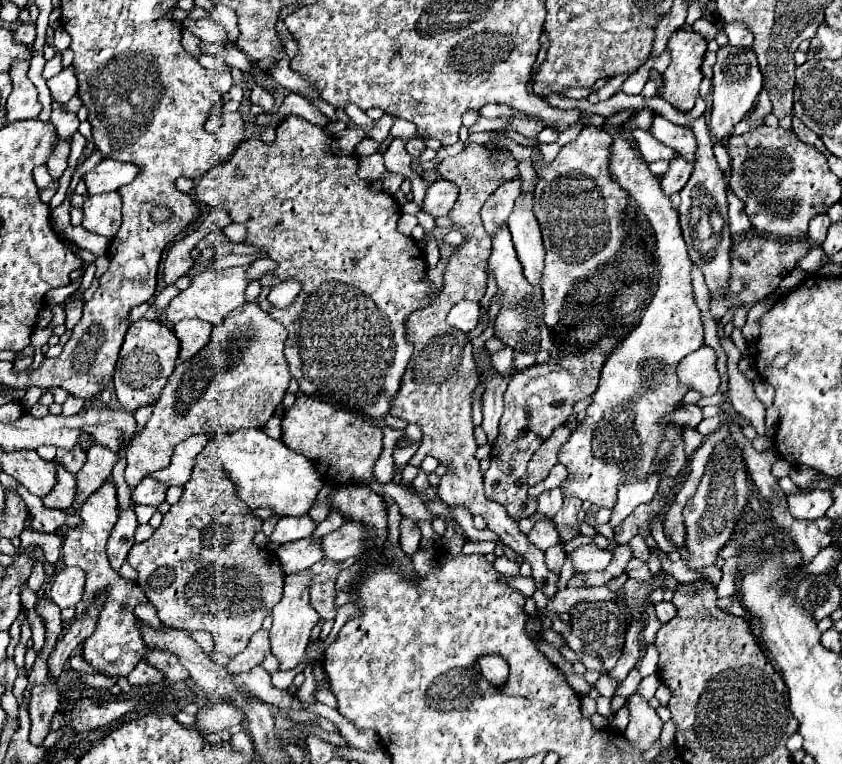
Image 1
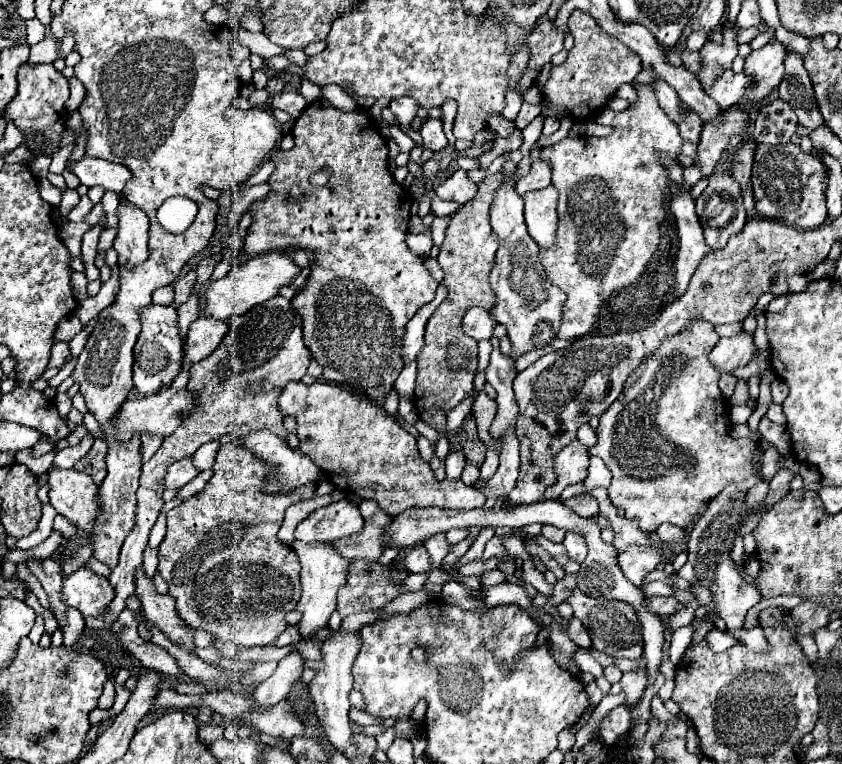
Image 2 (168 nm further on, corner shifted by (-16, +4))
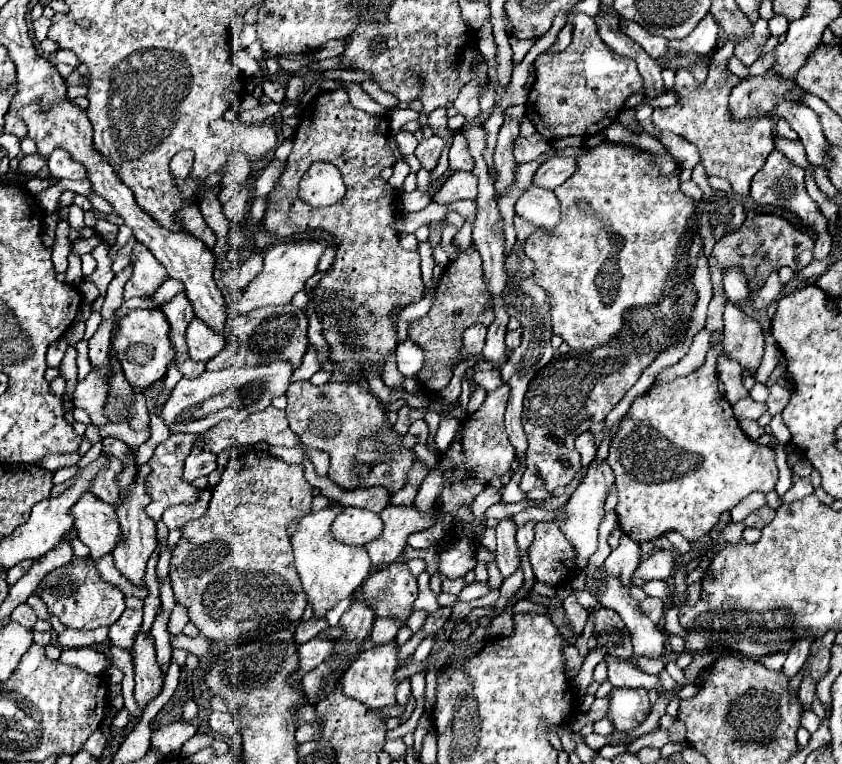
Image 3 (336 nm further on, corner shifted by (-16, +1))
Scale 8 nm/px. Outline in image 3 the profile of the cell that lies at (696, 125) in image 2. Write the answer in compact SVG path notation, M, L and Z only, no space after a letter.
M724 43L714 55L712 55L712 67L710 75L704 83L696 83L688 71L676 71L676 93L680 95L678 105L666 107L666 109L654 109L652 123L658 129L672 131L680 135L682 139L690 141L698 147L702 155L702 165L708 175L716 175L722 179L728 179L732 185L732 191L738 195L748 195L752 177L760 171L766 157L774 149L772 145L772 119L768 113L760 115L758 119L746 119L746 121L734 121L728 109L728 97L734 85L740 83L740 77L728 71L728 59L734 57L734 45Z

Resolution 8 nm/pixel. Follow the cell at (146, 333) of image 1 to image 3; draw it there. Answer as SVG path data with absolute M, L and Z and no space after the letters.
M160 309L128 311L118 319L118 333L112 339L112 351L132 387L148 389L152 383L162 379L172 361L172 345L168 343L168 321L164 319L164 313Z

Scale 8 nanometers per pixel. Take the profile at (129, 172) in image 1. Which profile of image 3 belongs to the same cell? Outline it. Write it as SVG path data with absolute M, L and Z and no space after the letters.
M64 149L52 151L52 155L48 157L48 167L52 177L56 179L86 179L84 165L76 163Z

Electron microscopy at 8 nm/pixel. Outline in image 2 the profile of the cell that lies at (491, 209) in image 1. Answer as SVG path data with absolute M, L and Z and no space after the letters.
M534 162L530 172L516 182L516 192L526 194L536 188L544 188L550 184L550 166L546 162Z

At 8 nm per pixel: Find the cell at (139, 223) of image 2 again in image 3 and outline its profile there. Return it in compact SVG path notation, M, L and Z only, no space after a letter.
M142 243L134 247L132 263L136 263L136 267L132 279L124 287L124 299L132 299L132 297L152 299L158 287L168 279L168 273L154 259L152 251L148 251Z

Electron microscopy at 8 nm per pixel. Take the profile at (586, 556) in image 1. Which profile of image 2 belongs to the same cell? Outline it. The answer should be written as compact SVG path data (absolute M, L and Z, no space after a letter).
M628 546L624 552L618 552L616 556L624 576L640 586L642 578L652 572L660 560L662 560L662 550L654 548L654 546Z

